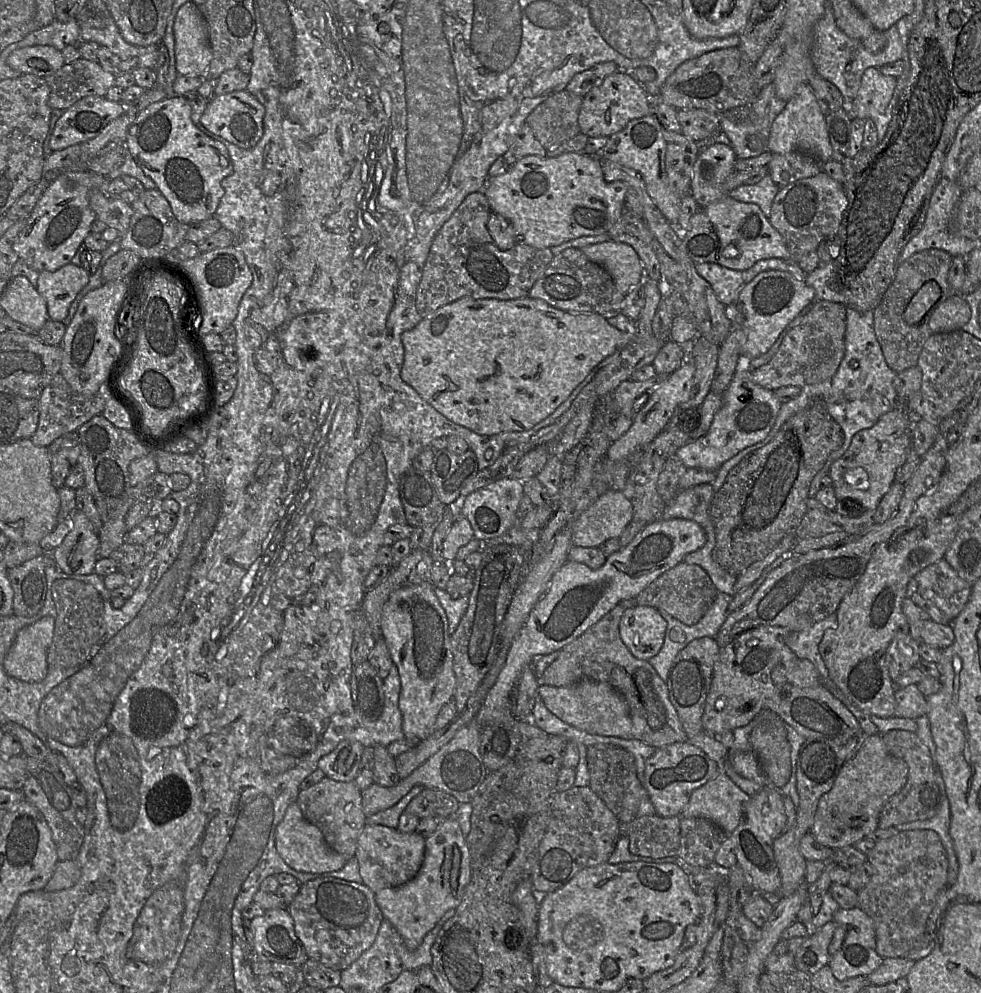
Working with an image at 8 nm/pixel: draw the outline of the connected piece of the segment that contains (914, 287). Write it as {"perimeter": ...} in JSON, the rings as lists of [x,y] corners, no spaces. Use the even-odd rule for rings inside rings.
{"perimeter":[[[930,248],[915,253],[899,264],[892,283],[879,305],[874,309],[874,330],[876,337],[887,364],[896,373],[917,365],[924,343],[932,334],[929,328],[931,315],[939,304],[955,293],[948,282],[948,273],[952,259],[953,256],[942,249]],[[929,281],[935,281],[939,284],[942,295],[920,322],[910,325],[904,319],[906,308],[918,290]]]}

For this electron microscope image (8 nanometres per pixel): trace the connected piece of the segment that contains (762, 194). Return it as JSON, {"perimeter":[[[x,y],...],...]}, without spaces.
{"perimeter":[[[768,174],[758,183],[741,185],[731,190],[728,195],[741,202],[757,204],[769,218],[773,200],[779,190],[780,187],[774,183]]]}

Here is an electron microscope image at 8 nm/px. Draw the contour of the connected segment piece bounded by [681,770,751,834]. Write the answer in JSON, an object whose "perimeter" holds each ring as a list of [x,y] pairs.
{"perimeter":[[[722,770],[695,789],[682,817],[702,817],[731,834],[739,825],[742,807],[751,796],[743,792]]]}

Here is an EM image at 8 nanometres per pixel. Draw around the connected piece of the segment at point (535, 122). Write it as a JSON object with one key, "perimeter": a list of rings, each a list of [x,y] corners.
{"perimeter":[[[564,89],[547,97],[528,115],[526,123],[544,148],[554,149],[580,132],[578,118],[582,101],[583,97]]]}

